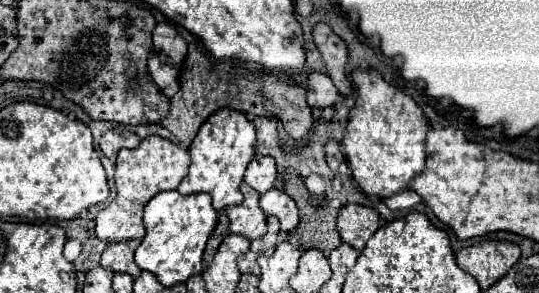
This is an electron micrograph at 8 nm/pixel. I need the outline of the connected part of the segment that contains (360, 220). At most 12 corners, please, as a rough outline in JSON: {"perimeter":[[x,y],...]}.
{"perimeter":[[345,205],[337,217],[343,243],[359,253],[379,229],[379,213]]}

